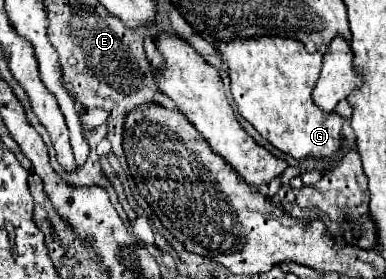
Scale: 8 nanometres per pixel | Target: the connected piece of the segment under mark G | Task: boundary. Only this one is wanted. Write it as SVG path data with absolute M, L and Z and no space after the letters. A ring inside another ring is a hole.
M252 38L248 42L218 42L228 64L232 96L238 112L280 152L304 158L334 158L342 146L344 118L320 110L312 100L312 90L322 70L322 54L306 52L304 44L290 38Z

